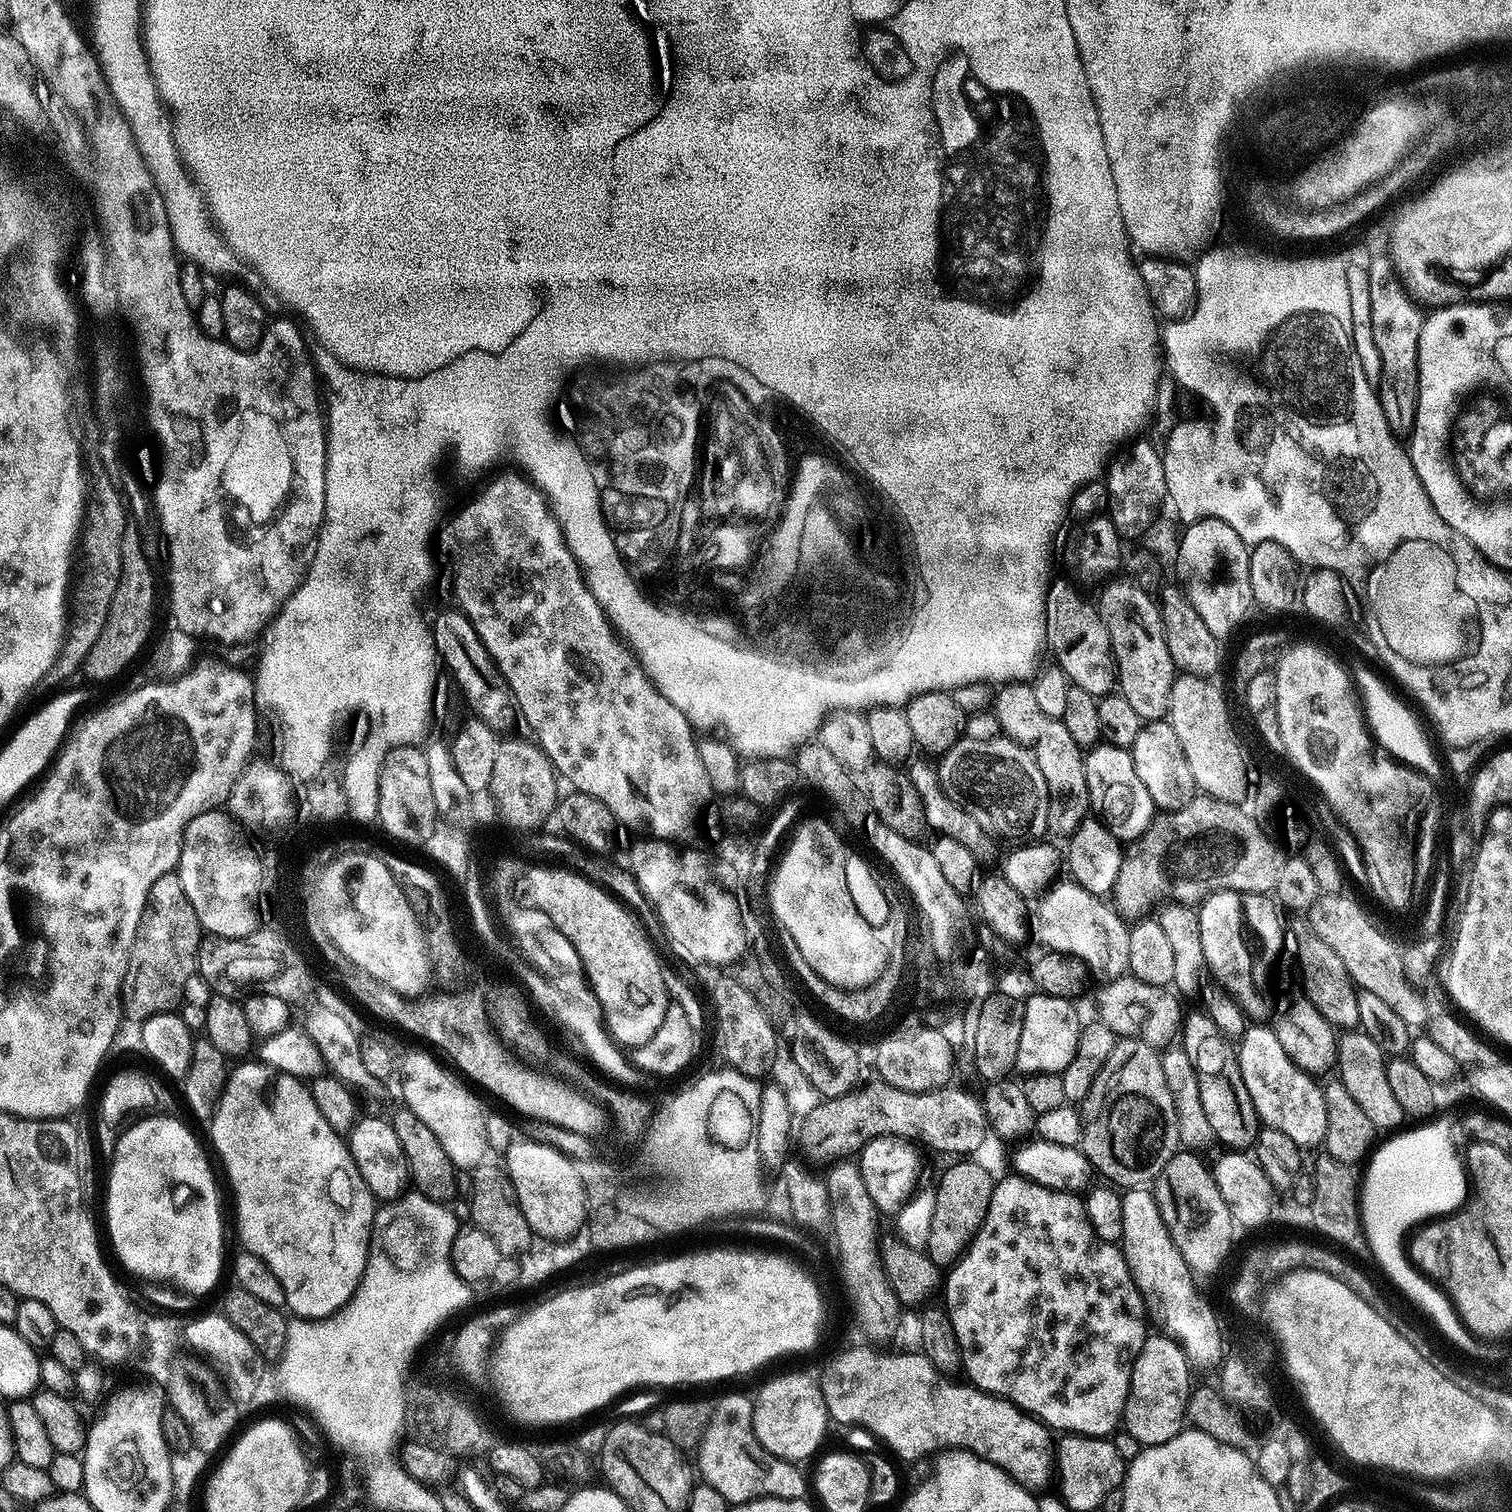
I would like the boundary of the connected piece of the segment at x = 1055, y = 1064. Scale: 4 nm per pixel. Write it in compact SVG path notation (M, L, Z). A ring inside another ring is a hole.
M1032 994L1024 1000L1022 1034L1018 1041L1016 1072L1064 1072L1074 1058L1080 1042L1082 1023L1076 1013L1077 1005L1066 998L1054 998L1043 994Z

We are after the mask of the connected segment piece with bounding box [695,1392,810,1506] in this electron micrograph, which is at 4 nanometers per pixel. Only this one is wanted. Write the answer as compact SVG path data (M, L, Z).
M732 1392L712 1404L712 1417L695 1453L699 1479L714 1486L714 1490L718 1490L718 1494L722 1494L732 1506L760 1500L764 1496L783 1500L805 1499L810 1484L796 1469L799 1467L791 1460L770 1454L762 1442L758 1442L752 1425L752 1405L753 1401L749 1397L747 1400L740 1392Z

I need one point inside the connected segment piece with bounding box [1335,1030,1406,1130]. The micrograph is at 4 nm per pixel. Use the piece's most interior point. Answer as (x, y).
(1361, 1065)

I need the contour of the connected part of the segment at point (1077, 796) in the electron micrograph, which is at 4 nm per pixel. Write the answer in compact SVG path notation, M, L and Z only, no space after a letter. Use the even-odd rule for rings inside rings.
M1013 682L1003 685L995 693L994 711L1001 733L1032 751L1038 762L1038 770L1042 770L1042 778L1046 778L1048 796L1052 799L1051 831L1063 838L1071 837L1090 811L1082 747L1071 738L1060 718L1046 714L1038 707L1038 698L1034 698L1031 683Z

